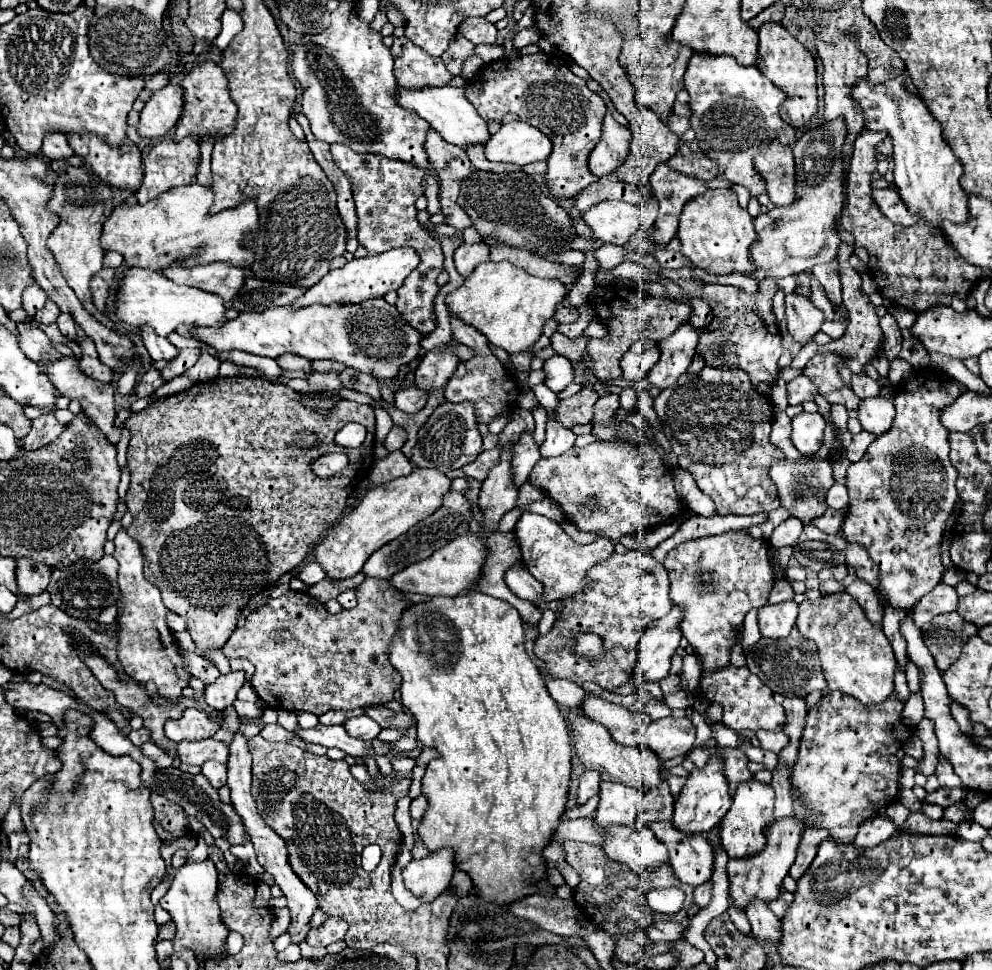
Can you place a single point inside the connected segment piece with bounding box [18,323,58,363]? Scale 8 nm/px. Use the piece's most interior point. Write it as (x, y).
(34, 342)

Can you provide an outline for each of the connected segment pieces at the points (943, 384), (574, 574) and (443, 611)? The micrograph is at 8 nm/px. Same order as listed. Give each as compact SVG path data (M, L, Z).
M918 371L906 381L906 389L898 389L894 397L896 419L892 427L874 439L866 455L848 467L846 487L850 493L850 507L846 521L842 525L842 535L850 543L862 545L870 559L880 567L880 589L888 597L888 603L900 609L912 609L914 603L930 593L942 579L944 565L940 559L940 541L946 529L946 519L952 513L956 493L956 469L948 459L950 441L948 431L938 421L938 411L944 405L950 405L966 387L956 381L956 385L946 379L940 379L934 371Z
M530 511L522 513L522 517L516 523L514 533L518 539L518 545L522 551L522 561L524 561L526 569L544 585L542 601L564 599L564 597L572 597L572 595L580 593L586 587L584 579L586 579L588 569L614 553L614 545L610 539L600 537L598 541L594 541L590 545L580 545L566 535L562 525L558 525L542 515L530 513Z
M470 589L466 593L454 595L454 597L430 597L426 603L410 605L402 617L400 627L390 641L390 663L394 669L402 675L402 703L408 707L416 719L418 729L418 741L424 747L436 749L440 755L432 759L426 767L426 775L422 779L422 793L428 797L428 809L422 817L422 825L418 829L418 835L422 837L428 851L436 851L442 847L452 847L456 851L456 869L462 869L472 875L472 881L478 889L478 895L484 901L492 901L498 905L512 903L524 895L534 893L534 883L544 877L544 857L542 849L548 845L548 839L552 837L566 805L568 795L568 783L570 783L570 735L568 735L568 723L562 711L558 709L556 701L550 697L544 679L534 665L534 661L528 657L524 649L524 623L508 601L490 597L486 593L480 593L476 589Z

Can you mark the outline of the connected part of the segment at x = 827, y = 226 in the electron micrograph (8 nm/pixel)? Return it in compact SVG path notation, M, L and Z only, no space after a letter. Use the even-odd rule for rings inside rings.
M842 117L816 123L800 131L794 143L796 177L800 199L790 207L774 207L754 219L758 241L750 245L750 261L756 267L756 277L788 277L808 273L814 265L830 263L838 257L840 237L836 225L846 205L846 175L844 175L844 143L848 127Z

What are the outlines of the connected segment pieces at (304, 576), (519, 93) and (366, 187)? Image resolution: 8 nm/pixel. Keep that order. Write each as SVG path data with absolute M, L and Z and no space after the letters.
M306 563L302 567L302 571L298 573L298 579L302 579L308 585L316 585L318 581L326 579L326 573L324 573L324 569L322 569L320 563Z
M558 53L522 55L518 59L500 59L484 65L472 83L466 83L466 97L480 117L500 121L506 113L516 113L522 121L534 125L550 137L554 149L548 157L550 193L560 199L572 199L586 185L598 181L588 169L588 155L600 141L606 103L576 77Z
M332 145L334 163L346 173L352 185L354 201L356 201L356 215L358 215L358 241L370 253L388 251L394 245L412 245L420 255L420 265L406 277L404 285L398 289L396 307L420 333L432 333L436 327L436 311L434 311L434 297L438 295L440 287L436 285L436 277L442 271L442 247L436 239L432 239L416 219L416 199L422 195L422 173L412 165L402 165L402 161L394 161L388 157L378 155L358 155L344 145Z

